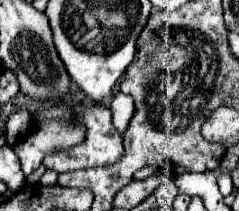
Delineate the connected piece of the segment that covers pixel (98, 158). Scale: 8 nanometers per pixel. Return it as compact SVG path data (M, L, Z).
M77 104L75 110L83 116L83 122L87 126L87 140L81 146L75 146L69 152L53 152L49 154L43 164L49 170L55 172L73 172L73 170L81 170L81 168L99 168L99 166L111 166L115 162L119 162L121 152L125 152L123 148L123 138L121 134L115 130L113 122L111 122L111 110L105 106L95 106L95 104Z

